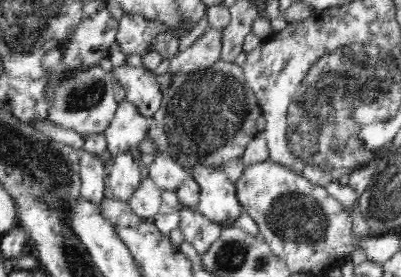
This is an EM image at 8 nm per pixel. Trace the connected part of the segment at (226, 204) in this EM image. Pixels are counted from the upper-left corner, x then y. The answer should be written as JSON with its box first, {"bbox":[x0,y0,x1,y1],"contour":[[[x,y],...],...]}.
{"bbox":[188,164,242,221],"contour":[[[202,164],[188,169],[190,177],[199,185],[199,202],[196,207],[210,221],[234,221],[242,212],[236,192],[225,169],[210,168]]]}

